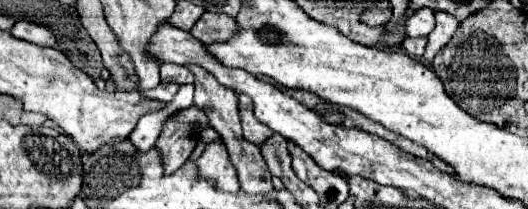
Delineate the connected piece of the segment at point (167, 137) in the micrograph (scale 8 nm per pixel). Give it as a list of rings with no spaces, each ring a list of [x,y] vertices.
[[[191,105],[189,109],[179,111],[179,117],[171,117],[171,121],[165,123],[161,137],[155,143],[161,153],[165,173],[177,171],[195,149],[195,141],[187,137],[187,129],[191,129],[195,121],[199,121],[199,125],[209,125],[205,111],[197,105]]]

